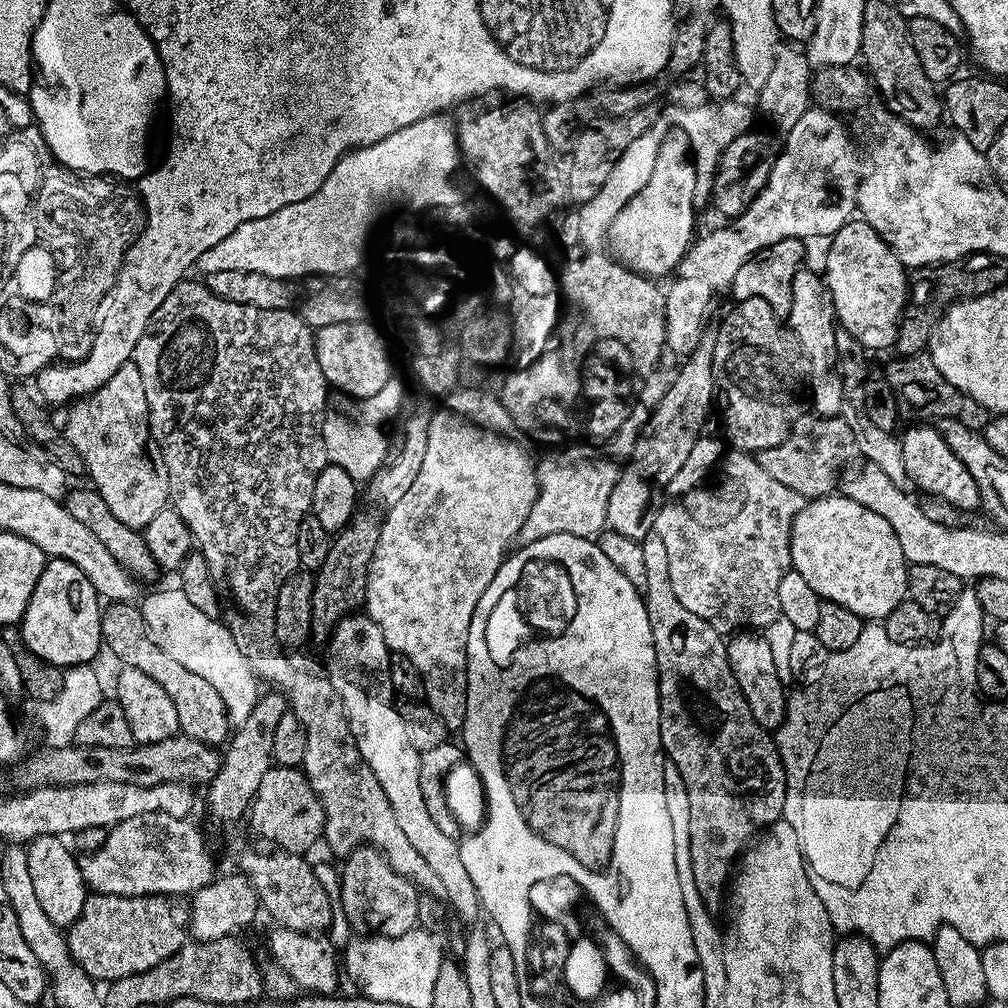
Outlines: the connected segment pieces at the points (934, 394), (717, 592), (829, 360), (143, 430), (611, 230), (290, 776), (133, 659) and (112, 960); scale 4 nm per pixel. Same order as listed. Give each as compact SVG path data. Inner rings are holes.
M931 355L900 356L895 359L883 371L894 389L894 398L898 402L901 417L908 418L911 412L917 412L920 415L917 417L920 418L954 418L954 422L962 422L962 426L970 426L970 430L984 431L990 419L986 406L982 406L982 402L974 402L974 398L946 382L946 378L942 378L942 370L934 366Z
M697 440L686 466L674 474L666 499L659 505L654 530L666 542L670 586L674 586L674 595L690 614L698 614L702 622L710 622L722 634L763 630L770 622L781 619L778 586L792 568L791 526L806 501L790 486L770 478L757 459L717 440Z
M808 266L794 274L794 294L790 302L790 314L786 323L798 338L808 359L811 372L810 408L818 416L839 416L844 411L844 387L836 367L836 329L838 321L834 310L834 298L821 273L811 272Z
M134 362L122 365L118 374L110 378L110 382L106 382L89 396L73 400L67 405L66 412L68 417L62 421L62 431L70 445L82 456L86 476L92 479L89 480L91 487L95 488L98 494L102 494L102 502L106 502L110 514L114 514L118 522L126 522L126 526L143 530L150 518L154 518L154 514L169 507L170 501L166 466L148 431L148 403L142 386L142 374L138 374L138 366Z
M672 127L660 143L650 181L615 215L608 227L607 243L618 252L620 262L649 278L671 275L694 239L696 190L697 172L689 136L681 128Z
M273 766L258 786L258 794L252 800L250 820L251 816L253 830L282 852L308 854L324 834L322 802L300 768Z
M112 602L100 613L100 635L103 647L108 648L121 661L125 668L142 670L170 694L170 702L174 702L174 711L178 713L178 726L183 735L194 738L198 742L204 742L213 746L220 746L229 739L230 721L226 714L226 706L222 698L218 698L218 692L206 678L186 670L180 663L174 662L162 646L154 642L154 638L148 633L146 622L142 618L139 607L132 602Z
M101 892L89 895L82 906L82 914L67 929L68 950L74 962L97 982L115 982L166 962L186 942L186 924L176 917L173 901L166 896L115 896Z

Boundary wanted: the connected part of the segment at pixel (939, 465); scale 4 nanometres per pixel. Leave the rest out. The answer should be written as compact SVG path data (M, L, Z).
M916 422L913 428L908 428L904 436L899 437L902 446L902 463L906 466L906 474L912 479L913 485L921 488L928 496L937 496L948 504L953 504L960 512L977 511L980 508L980 491L978 484L970 475L970 470L958 462L954 450L946 446L946 438L938 434L934 426L926 425L924 422Z

